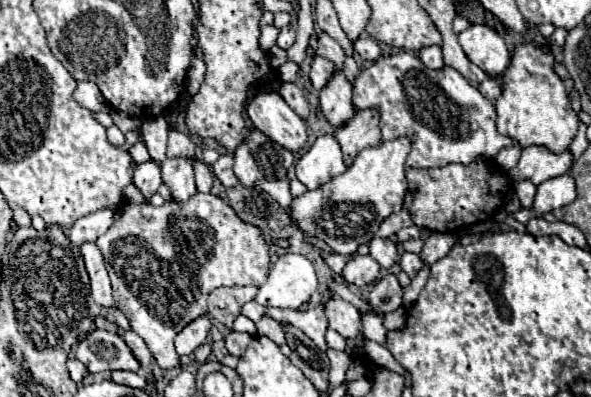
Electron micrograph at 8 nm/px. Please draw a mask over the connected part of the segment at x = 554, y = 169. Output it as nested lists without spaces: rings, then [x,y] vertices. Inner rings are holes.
[[[526,146],[522,148],[518,166],[514,170],[508,170],[506,176],[510,182],[532,180],[538,186],[544,180],[566,174],[572,168],[572,164],[574,164],[574,156],[570,150],[564,150],[562,154],[554,154],[546,146]]]

